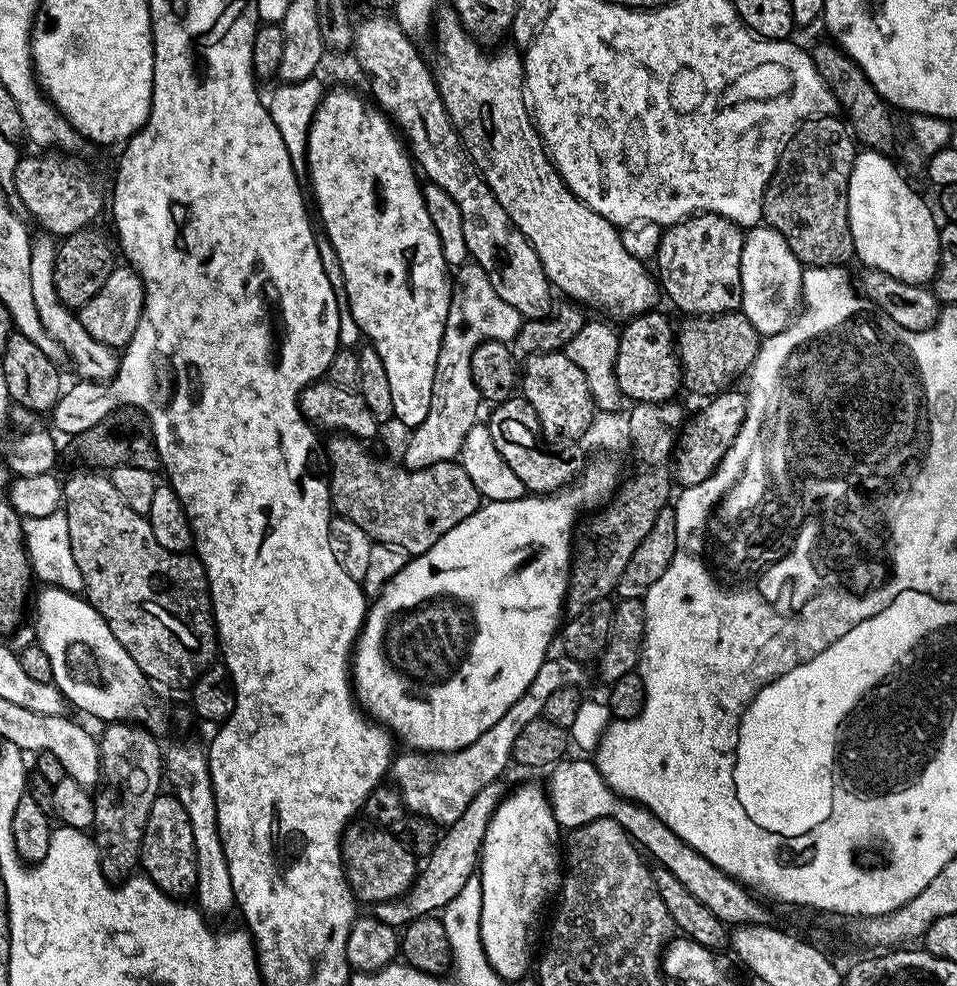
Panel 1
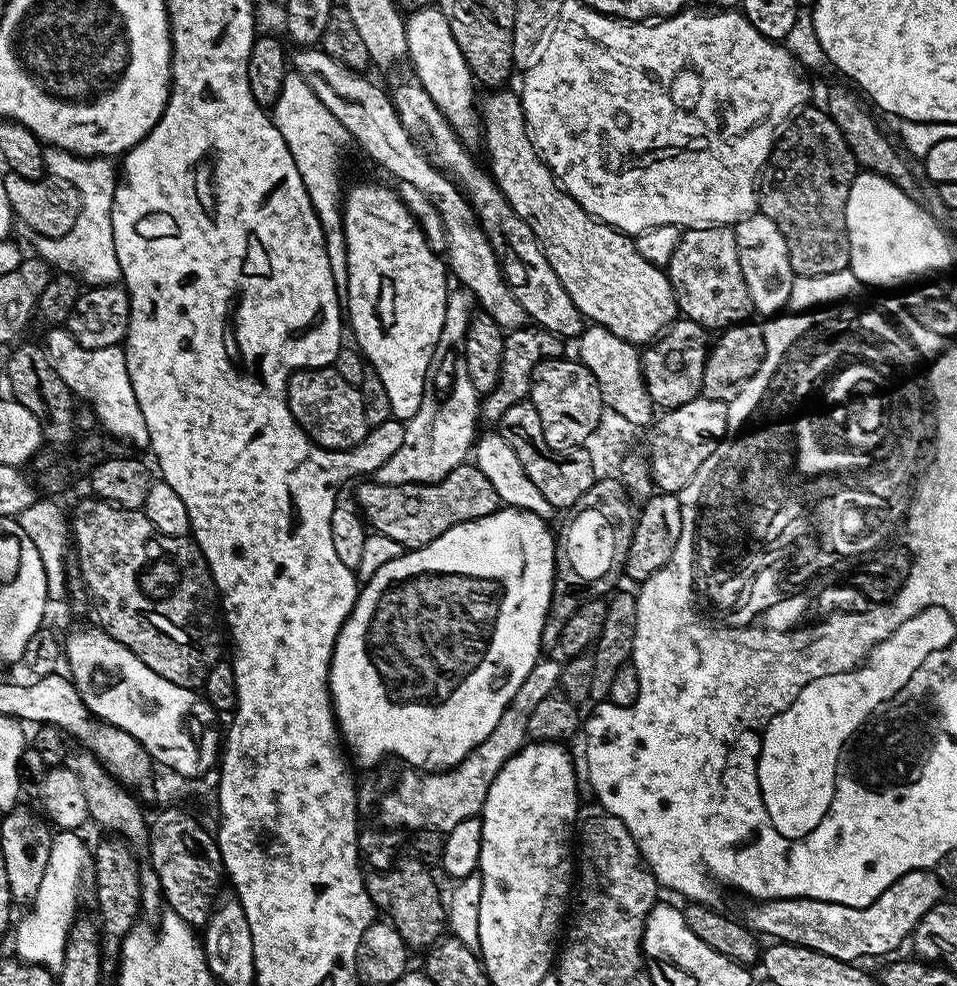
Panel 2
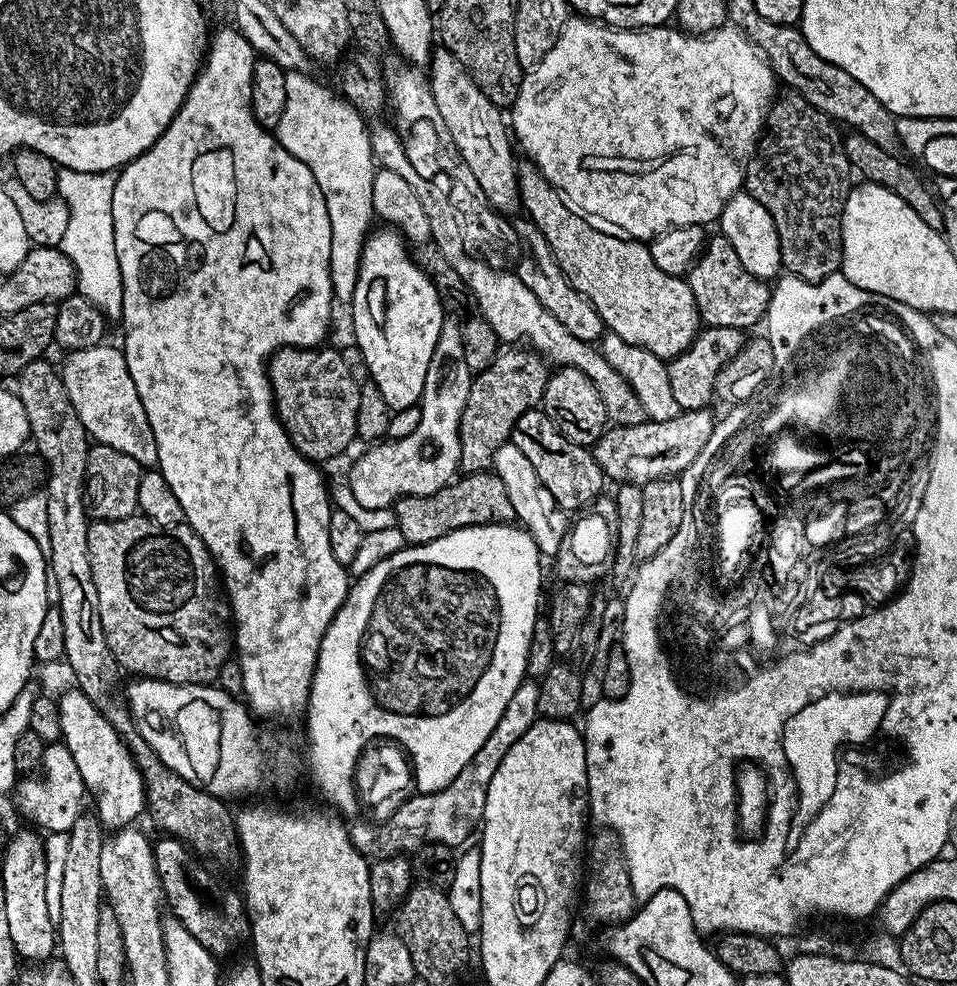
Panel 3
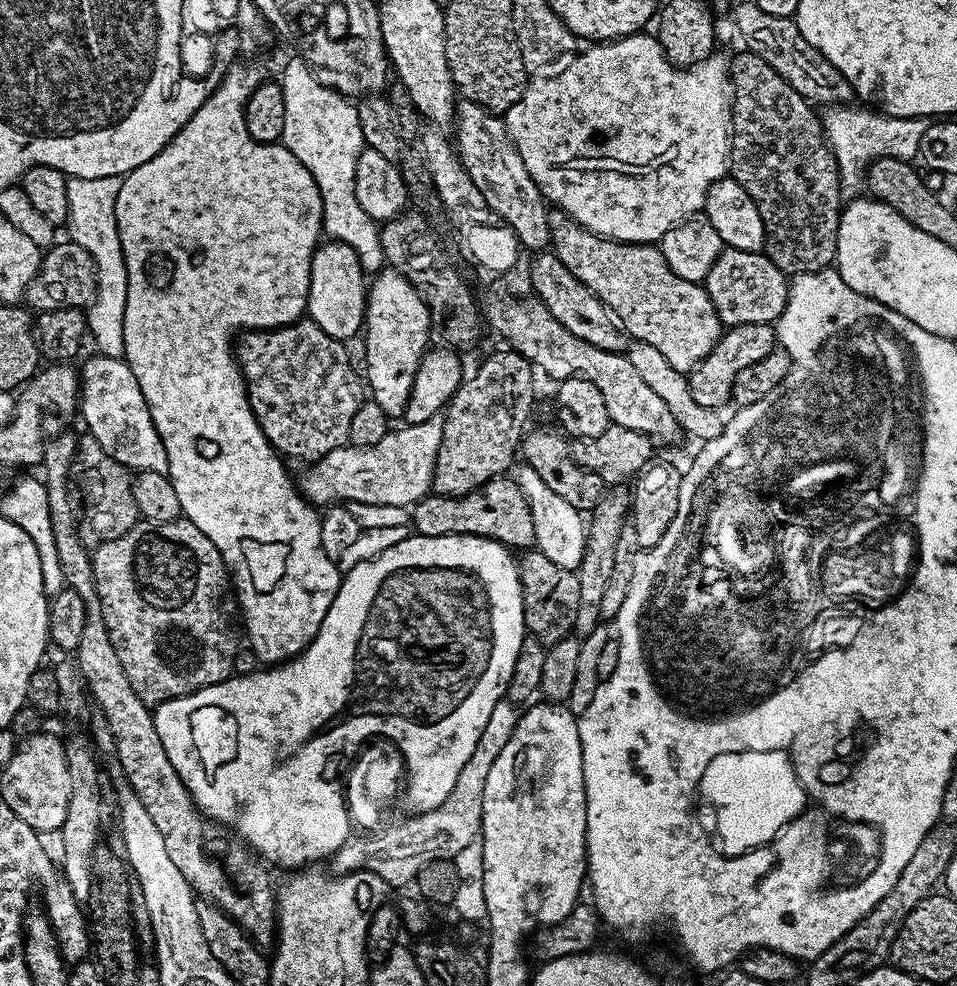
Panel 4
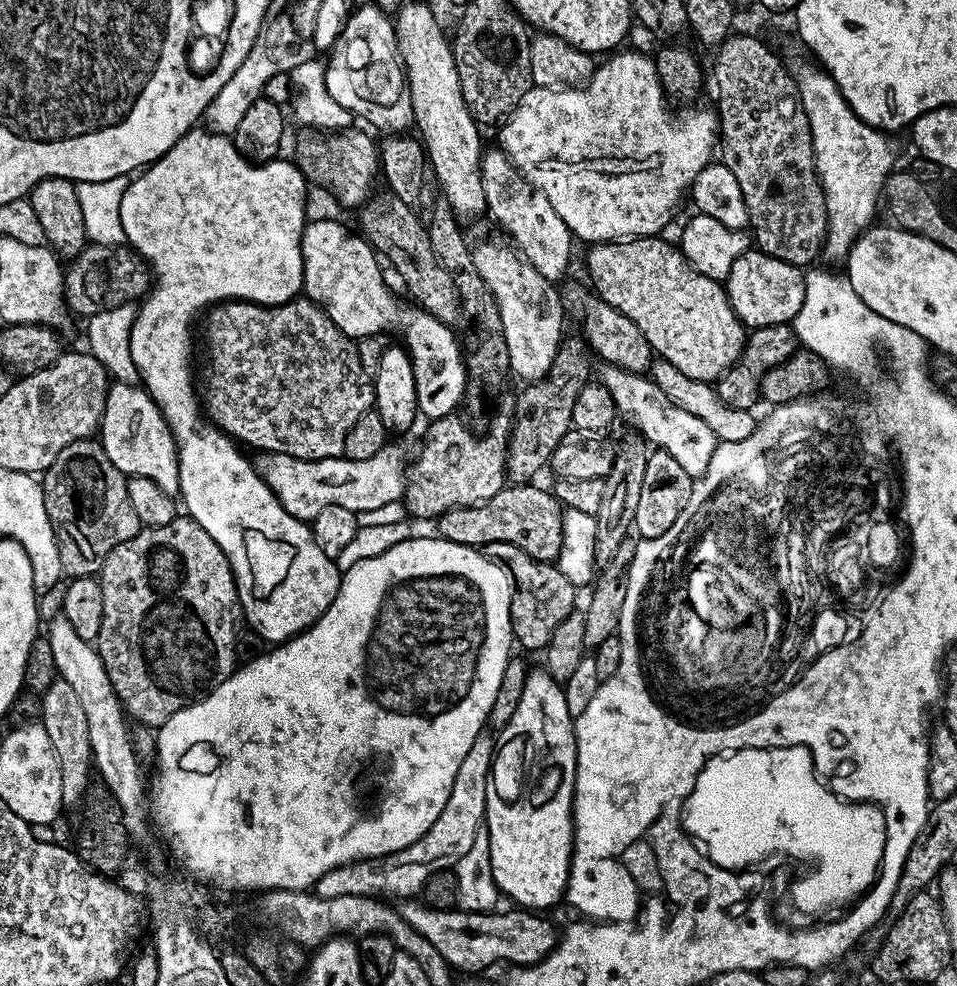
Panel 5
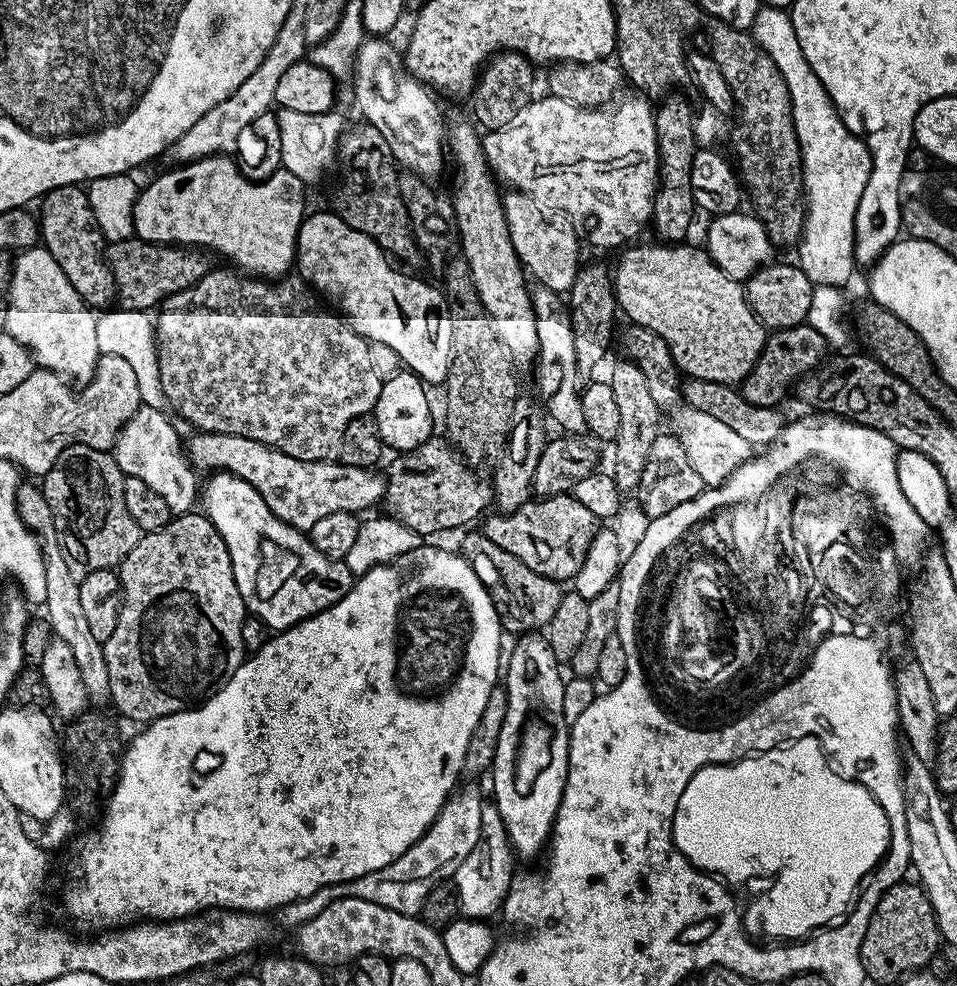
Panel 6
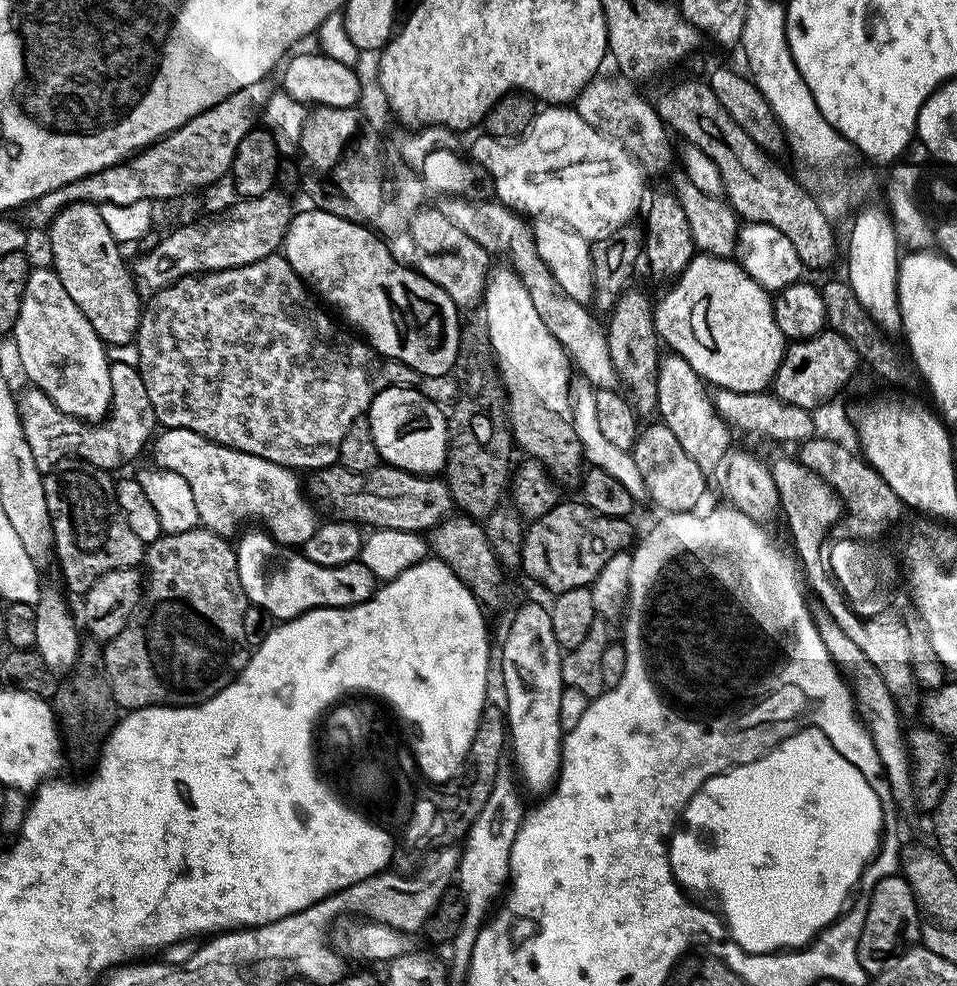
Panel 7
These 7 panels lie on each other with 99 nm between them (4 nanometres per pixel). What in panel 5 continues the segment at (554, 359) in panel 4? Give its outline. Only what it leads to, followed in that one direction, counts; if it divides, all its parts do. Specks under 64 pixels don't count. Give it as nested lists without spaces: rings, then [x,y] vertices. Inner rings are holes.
[[[604,364],[601,367],[599,383],[610,390],[610,398],[614,398],[617,413],[624,416],[633,424],[635,431],[648,441],[649,445],[655,446],[659,451],[670,454],[682,465],[682,470],[692,477],[701,476],[710,463],[717,446],[716,435],[702,418],[694,418],[686,410],[682,410],[657,386],[656,381],[644,374],[627,372],[619,368],[617,364]]]

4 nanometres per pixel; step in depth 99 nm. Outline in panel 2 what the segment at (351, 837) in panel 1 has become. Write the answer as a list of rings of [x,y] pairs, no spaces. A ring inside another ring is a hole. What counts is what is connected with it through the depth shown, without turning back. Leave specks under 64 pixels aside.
[[[415,856],[397,859],[391,868],[384,871],[369,871],[364,877],[368,899],[385,912],[387,923],[393,924],[408,943],[409,949],[427,950],[445,935],[446,904],[440,901],[440,892],[436,889],[436,880],[431,876],[429,865],[423,864]]]

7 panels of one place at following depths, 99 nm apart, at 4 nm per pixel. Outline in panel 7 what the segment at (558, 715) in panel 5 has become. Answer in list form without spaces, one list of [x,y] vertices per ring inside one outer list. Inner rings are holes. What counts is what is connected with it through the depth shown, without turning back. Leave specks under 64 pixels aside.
[[[540,604],[522,605],[508,624],[500,672],[504,675],[504,696],[508,699],[506,736],[510,741],[510,756],[516,759],[514,768],[525,793],[547,793],[560,774],[562,729],[558,722],[558,702],[565,688],[561,659],[562,649],[554,638],[548,608]]]

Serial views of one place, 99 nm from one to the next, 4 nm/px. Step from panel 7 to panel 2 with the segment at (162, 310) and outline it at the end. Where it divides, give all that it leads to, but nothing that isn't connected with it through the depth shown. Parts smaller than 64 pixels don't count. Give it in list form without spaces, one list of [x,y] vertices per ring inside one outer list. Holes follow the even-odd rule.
[[[332,366],[294,372],[288,380],[288,405],[300,429],[318,446],[335,452],[343,452],[362,442],[370,427],[362,410],[359,387],[346,382]]]

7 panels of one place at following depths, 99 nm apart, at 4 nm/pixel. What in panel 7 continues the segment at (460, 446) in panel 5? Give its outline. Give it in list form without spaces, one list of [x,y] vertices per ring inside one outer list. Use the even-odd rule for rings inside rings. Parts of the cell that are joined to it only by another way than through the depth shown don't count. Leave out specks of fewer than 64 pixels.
[[[380,463],[374,470],[351,472],[339,466],[317,468],[306,480],[313,501],[325,504],[339,519],[367,526],[407,532],[427,533],[453,515],[454,505],[447,483],[436,476],[419,476],[401,468]]]

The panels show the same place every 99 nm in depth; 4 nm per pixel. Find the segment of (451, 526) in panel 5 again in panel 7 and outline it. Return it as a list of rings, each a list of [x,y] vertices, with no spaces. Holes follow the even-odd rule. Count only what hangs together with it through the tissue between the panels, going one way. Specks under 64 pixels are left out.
[[[582,502],[553,506],[542,518],[531,521],[524,534],[524,545],[520,550],[520,568],[533,576],[552,594],[586,588],[592,585],[602,566],[615,552],[625,551],[633,543],[632,528],[627,519],[618,516],[603,516]]]

